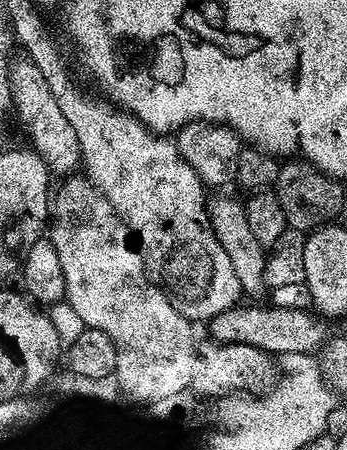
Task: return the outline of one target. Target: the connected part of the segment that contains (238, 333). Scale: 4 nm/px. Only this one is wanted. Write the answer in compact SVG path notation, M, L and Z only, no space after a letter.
M236 306L225 310L209 321L210 339L217 344L244 344L257 346L276 357L285 354L315 354L322 349L329 339L326 319L320 318L314 311L289 310L288 308L243 308Z

